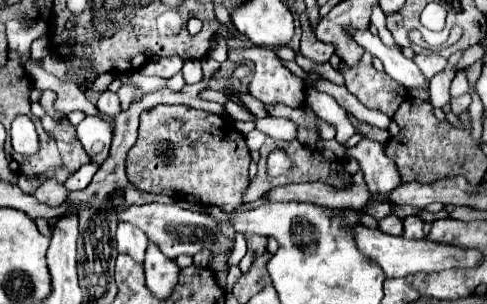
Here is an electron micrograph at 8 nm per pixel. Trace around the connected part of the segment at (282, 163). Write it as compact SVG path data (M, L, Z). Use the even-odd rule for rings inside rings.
M281 150L273 151L267 159L267 173L269 173L269 177L279 177L279 175L291 171L291 167L293 167L291 157Z

